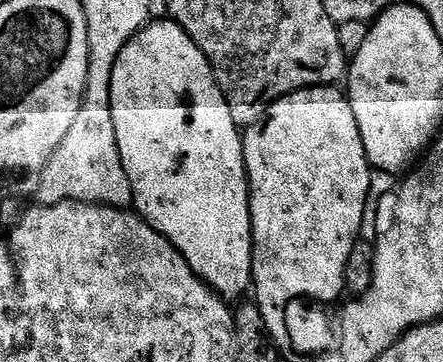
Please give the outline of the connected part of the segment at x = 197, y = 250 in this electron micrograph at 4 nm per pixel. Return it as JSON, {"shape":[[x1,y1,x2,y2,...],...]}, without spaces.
{"shape":[[149,21,144,29,135,34,122,48,114,66,114,76,110,84,110,100,112,101,112,115,114,116,114,136,118,140,118,156,122,156,122,168,126,168,126,176,132,185,132,206,135,213,144,219,154,232,166,236,174,248,190,264,190,268,202,279,210,289,215,290,221,298,233,300,243,299,244,293,249,293,252,286,252,212,250,208,250,192,248,190,248,173,244,163,244,140,241,131,234,124,234,116,230,116,230,104,226,104,226,96,216,83,214,72,206,60,206,56,194,44,194,40,181,26,174,21]]}

